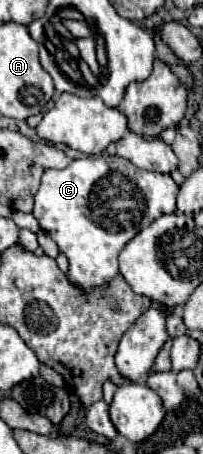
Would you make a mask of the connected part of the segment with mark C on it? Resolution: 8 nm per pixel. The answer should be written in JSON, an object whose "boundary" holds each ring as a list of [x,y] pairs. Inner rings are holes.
{"boundary":[[[93,155],[75,159],[65,169],[47,169],[35,195],[33,215],[67,255],[69,283],[93,291],[119,275],[117,257],[143,227],[175,211],[177,193],[179,187],[171,175],[141,171],[119,155]]]}

